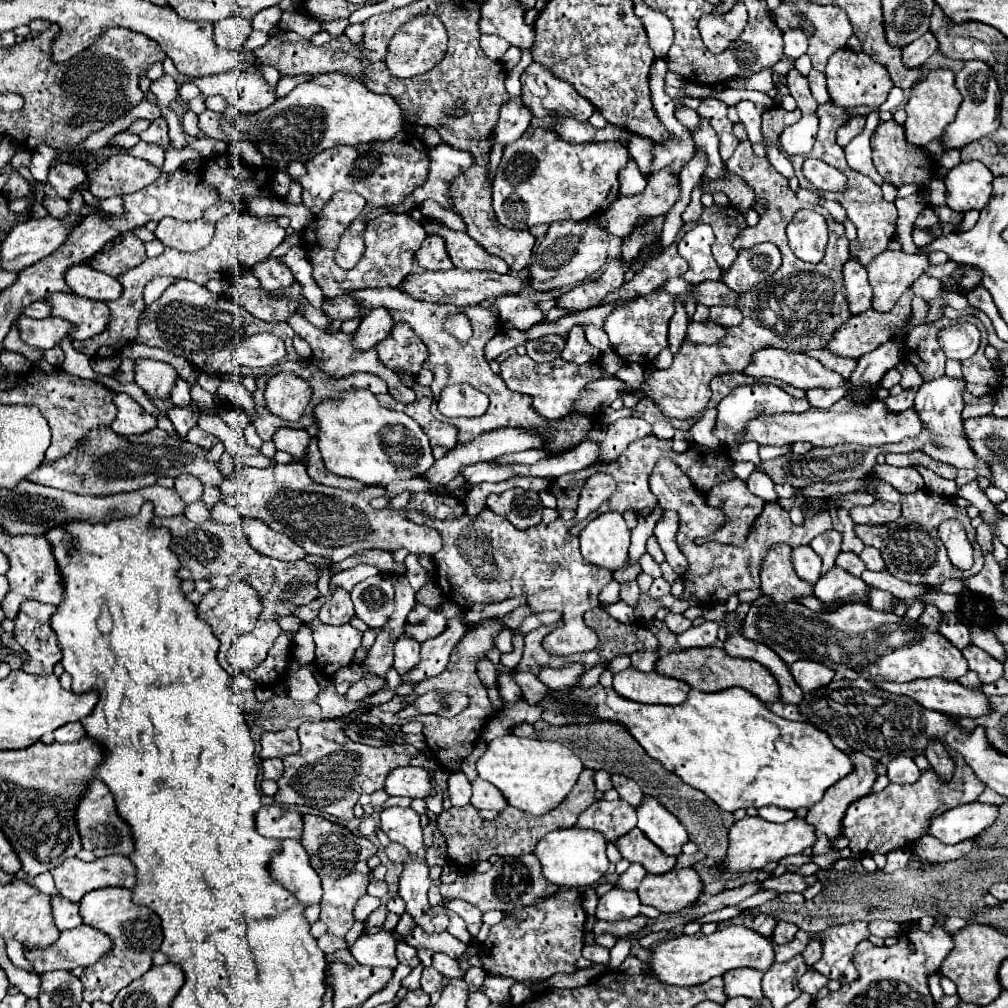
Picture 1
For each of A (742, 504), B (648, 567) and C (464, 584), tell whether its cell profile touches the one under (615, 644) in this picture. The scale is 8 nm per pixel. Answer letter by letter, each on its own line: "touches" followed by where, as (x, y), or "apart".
A: apart
B: apart
C: touches (590, 627)

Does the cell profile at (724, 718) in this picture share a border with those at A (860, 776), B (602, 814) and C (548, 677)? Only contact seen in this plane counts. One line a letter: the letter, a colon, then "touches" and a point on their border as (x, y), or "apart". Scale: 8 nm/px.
A: touches (835, 783)
B: apart
C: touches (565, 687)

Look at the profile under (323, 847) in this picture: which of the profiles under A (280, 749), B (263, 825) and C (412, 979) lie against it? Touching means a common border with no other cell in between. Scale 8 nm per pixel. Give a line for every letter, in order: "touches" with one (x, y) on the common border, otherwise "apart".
A: apart
B: touches (303, 827)
C: apart

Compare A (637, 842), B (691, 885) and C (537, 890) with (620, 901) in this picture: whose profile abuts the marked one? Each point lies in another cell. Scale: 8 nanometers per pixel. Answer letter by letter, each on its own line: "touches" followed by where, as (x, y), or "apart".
A: apart
B: touches (638, 897)
C: apart

